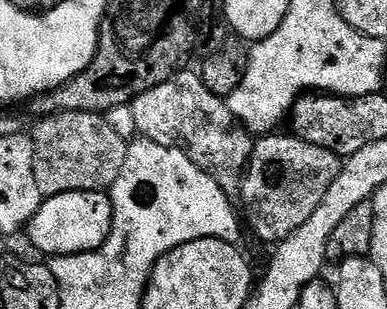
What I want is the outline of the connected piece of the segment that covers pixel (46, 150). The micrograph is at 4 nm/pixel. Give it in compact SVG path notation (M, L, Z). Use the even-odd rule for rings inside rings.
M65 111L40 117L29 133L33 143L33 175L44 198L65 191L107 191L125 167L128 142L113 131L102 113Z

